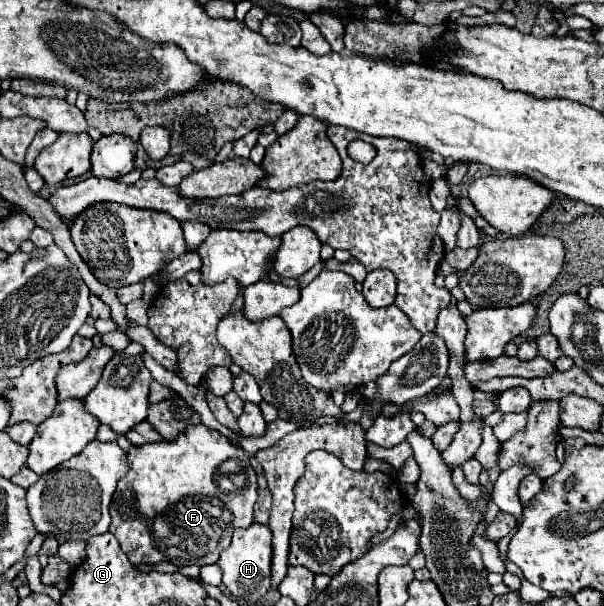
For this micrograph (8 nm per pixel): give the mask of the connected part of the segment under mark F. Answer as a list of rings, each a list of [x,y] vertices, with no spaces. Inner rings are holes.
[[[197,424],[197,426],[189,426],[187,430],[183,430],[177,440],[169,442],[169,440],[159,440],[159,442],[149,442],[145,446],[131,446],[131,450],[127,452],[127,464],[129,464],[129,472],[125,474],[125,478],[119,480],[117,484],[117,490],[113,494],[113,502],[111,502],[111,526],[109,526],[109,532],[115,534],[115,538],[119,540],[123,552],[127,554],[127,558],[133,562],[133,564],[159,564],[159,562],[173,562],[173,564],[179,564],[179,566],[191,566],[191,564],[197,564],[197,566],[207,566],[207,564],[215,564],[221,550],[229,546],[231,542],[231,536],[235,532],[235,528],[245,528],[249,524],[253,524],[253,504],[257,500],[257,474],[255,470],[251,468],[249,464],[249,456],[243,448],[239,446],[233,446],[221,432],[217,430],[211,430],[203,424]]]

